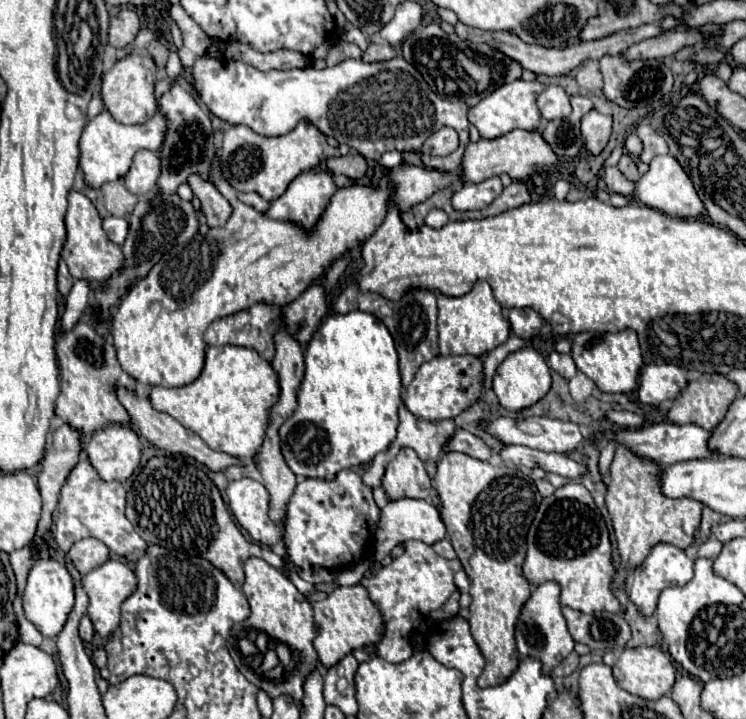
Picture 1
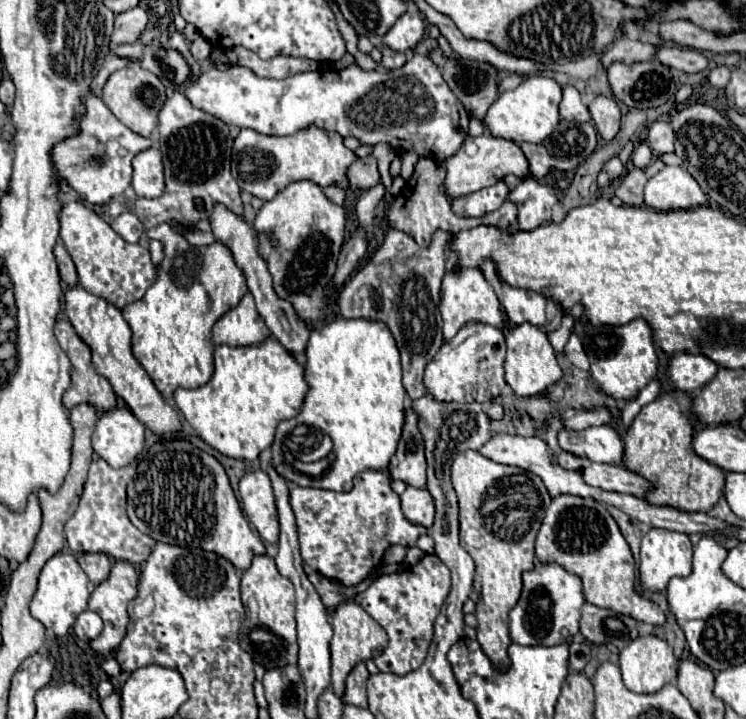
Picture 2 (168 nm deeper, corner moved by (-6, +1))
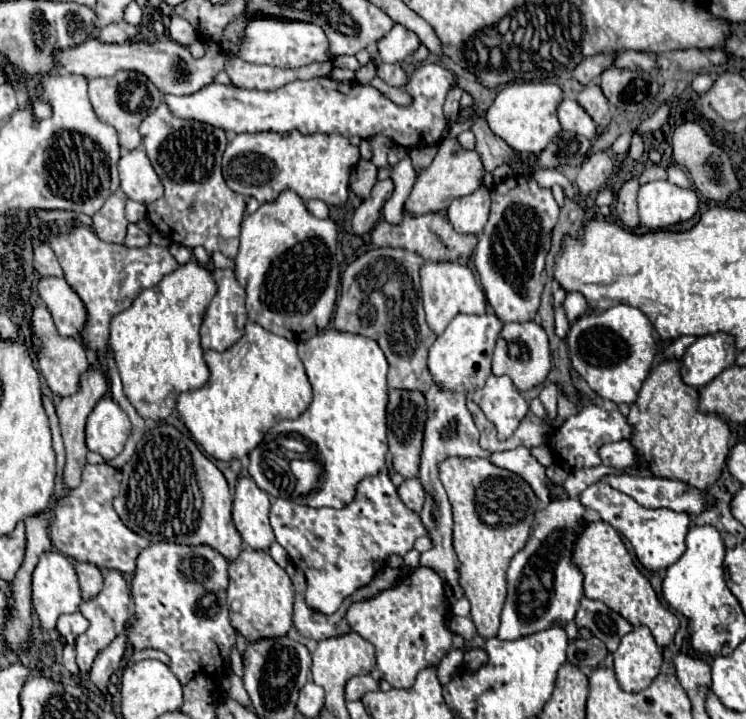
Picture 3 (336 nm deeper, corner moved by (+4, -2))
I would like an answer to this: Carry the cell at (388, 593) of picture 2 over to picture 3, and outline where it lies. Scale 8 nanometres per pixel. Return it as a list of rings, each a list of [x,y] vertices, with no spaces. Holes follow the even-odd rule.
[[[416,568],[396,586],[380,594],[354,602],[346,620],[352,630],[376,646],[376,668],[370,672],[374,680],[386,680],[394,688],[412,686],[416,674],[428,664],[438,664],[452,646],[452,632],[446,626],[444,588],[440,576],[432,568]]]

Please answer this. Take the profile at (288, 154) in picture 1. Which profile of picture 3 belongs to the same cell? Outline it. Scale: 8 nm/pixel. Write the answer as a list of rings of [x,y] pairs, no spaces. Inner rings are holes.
[[[298,130],[288,136],[276,132],[238,134],[222,158],[224,180],[228,188],[242,196],[252,196],[260,204],[276,200],[282,190],[294,190],[304,200],[324,200],[332,206],[342,206],[348,198],[348,178],[358,164],[360,152],[340,134],[300,134]]]

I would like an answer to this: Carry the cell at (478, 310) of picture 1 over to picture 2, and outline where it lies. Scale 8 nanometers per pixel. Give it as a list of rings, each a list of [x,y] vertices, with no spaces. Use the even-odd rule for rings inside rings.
[[[460,267],[458,271],[448,271],[442,279],[442,301],[440,313],[444,321],[444,339],[450,341],[456,331],[468,321],[482,321],[494,327],[504,327],[500,301],[492,289],[492,285],[484,279],[482,271],[476,267]]]

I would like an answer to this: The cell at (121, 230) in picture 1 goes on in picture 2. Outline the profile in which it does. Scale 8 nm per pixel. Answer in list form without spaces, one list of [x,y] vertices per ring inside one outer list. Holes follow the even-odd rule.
[[[122,213],[116,219],[112,219],[112,229],[120,233],[128,243],[138,243],[138,239],[144,233],[144,225],[134,213]]]

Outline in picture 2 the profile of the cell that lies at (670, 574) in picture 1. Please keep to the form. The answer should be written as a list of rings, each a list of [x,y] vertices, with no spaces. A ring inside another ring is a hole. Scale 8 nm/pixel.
[[[648,529],[642,537],[640,551],[640,579],[642,587],[648,591],[664,591],[672,577],[686,577],[692,571],[692,541],[684,533],[668,531],[668,529]]]

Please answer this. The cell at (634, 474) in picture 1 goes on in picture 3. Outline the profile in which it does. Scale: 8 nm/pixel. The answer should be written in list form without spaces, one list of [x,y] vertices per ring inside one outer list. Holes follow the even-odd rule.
[[[666,360],[650,372],[638,400],[630,406],[630,442],[636,454],[644,462],[650,462],[646,468],[654,476],[684,480],[688,486],[708,492],[726,466],[730,430],[720,416],[698,412],[698,390],[680,380],[678,368],[678,360]]]

